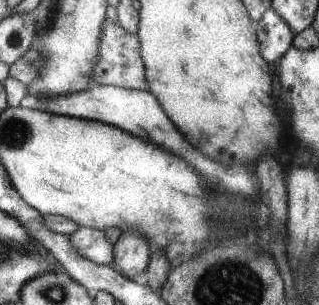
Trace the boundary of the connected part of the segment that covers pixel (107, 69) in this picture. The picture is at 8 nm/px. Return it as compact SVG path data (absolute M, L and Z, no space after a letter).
M104 21L103 36L96 64L90 73L90 80L96 85L117 86L130 90L149 92L149 84L144 76L144 60L140 49L140 38L137 34L130 34L121 27L119 22Z

